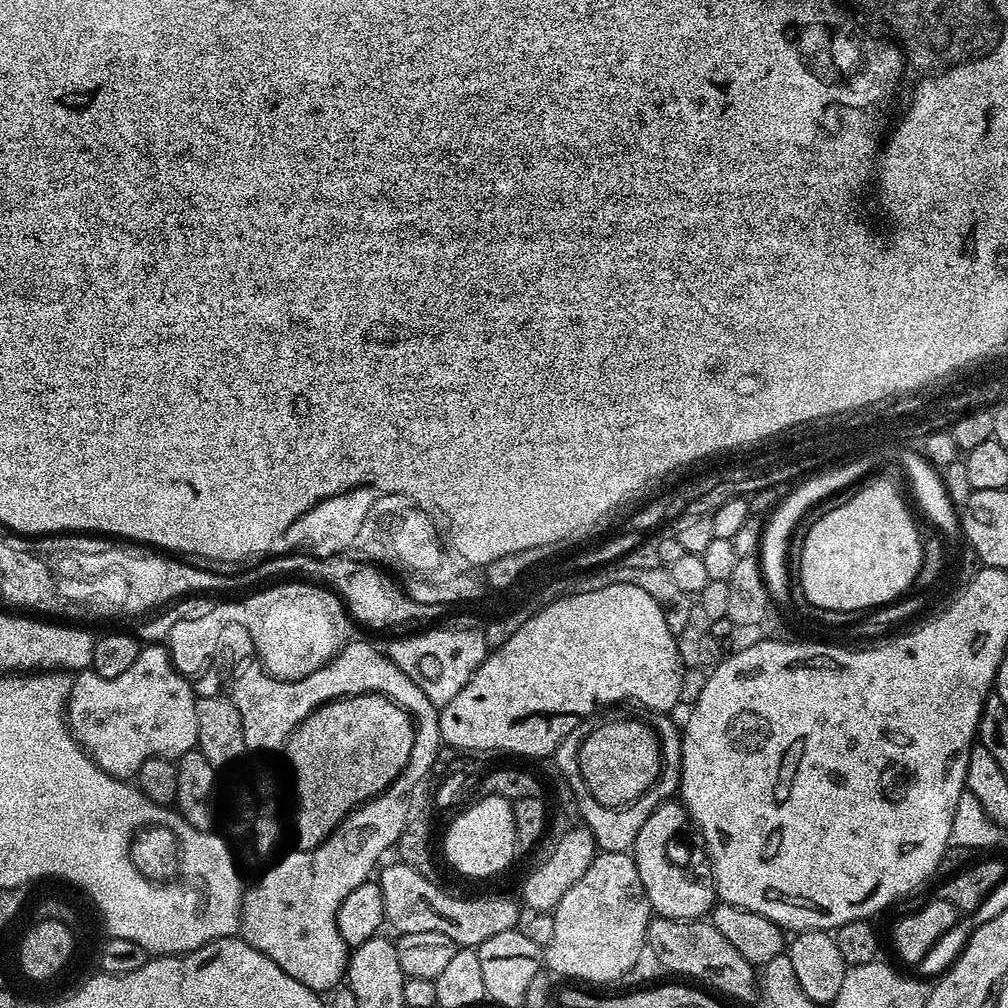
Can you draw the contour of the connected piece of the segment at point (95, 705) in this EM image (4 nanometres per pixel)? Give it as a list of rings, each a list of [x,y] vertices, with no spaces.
[[[159,643],[141,647],[134,666],[118,678],[107,680],[85,670],[73,679],[66,705],[68,727],[94,763],[111,776],[135,777],[142,762],[155,756],[179,758],[198,745],[197,689],[180,673],[173,653],[162,647]]]

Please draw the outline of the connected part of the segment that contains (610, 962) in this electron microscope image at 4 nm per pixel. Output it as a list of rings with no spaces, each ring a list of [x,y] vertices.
[[[600,852],[590,862],[586,874],[562,894],[562,902],[554,910],[554,938],[546,949],[547,967],[556,976],[569,976],[572,982],[589,980],[592,984],[608,984],[620,980],[646,952],[648,926],[653,919],[652,907],[642,890],[642,878],[638,878],[636,859],[628,852]]]

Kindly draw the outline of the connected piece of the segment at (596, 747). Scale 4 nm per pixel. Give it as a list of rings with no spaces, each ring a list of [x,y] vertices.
[[[612,720],[609,724],[600,724],[588,737],[578,744],[580,773],[588,787],[589,797],[601,808],[623,810],[633,804],[639,796],[646,794],[650,786],[660,777],[660,754],[662,745],[659,735],[651,723],[643,724],[640,720]]]

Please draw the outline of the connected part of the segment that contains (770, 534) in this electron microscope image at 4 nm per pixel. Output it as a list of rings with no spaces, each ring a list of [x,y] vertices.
[[[859,465],[850,467],[847,471],[836,472],[835,475],[825,476],[821,480],[809,481],[805,479],[796,489],[789,491],[782,503],[774,509],[767,517],[764,525],[764,536],[760,539],[760,551],[758,559],[760,568],[764,572],[764,581],[768,587],[768,595],[773,601],[788,600],[790,593],[788,591],[788,545],[792,538],[792,532],[796,529],[797,522],[806,514],[808,508],[812,508],[819,500],[824,500],[834,493],[847,489],[847,484],[855,485],[861,479],[859,475]]]

